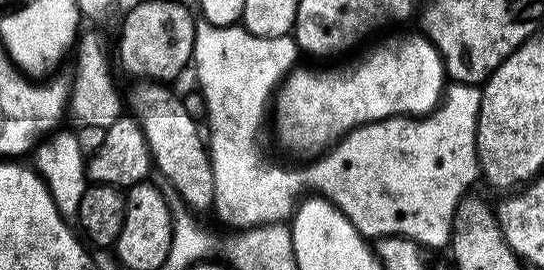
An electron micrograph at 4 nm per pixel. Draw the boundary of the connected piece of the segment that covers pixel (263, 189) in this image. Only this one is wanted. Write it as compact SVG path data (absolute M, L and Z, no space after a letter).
M202 21L195 26L190 67L192 71L194 69L194 75L200 87L198 91L202 100L202 113L206 115L206 123L204 119L206 144L207 151L210 154L210 167L213 169L213 205L211 207L213 215L215 214L222 224L228 227L234 227L230 229L236 231L247 227L266 226L268 223L282 223L293 216L296 209L296 200L299 198L298 191L306 190L306 193L317 193L321 198L330 200L335 208L345 215L346 220L364 237L371 237L370 235L374 235L373 237L402 236L406 239L414 240L417 244L426 249L430 249L430 247L445 248L450 241L450 226L452 225L452 217L454 216L454 207L451 206L451 204L455 202L454 191L459 190L458 192L462 193L469 192L471 188L473 188L470 186L480 179L476 133L477 117L480 113L481 86L472 83L451 82L449 86L445 88L441 103L439 103L429 115L421 117L394 116L390 119L382 119L376 123L366 123L362 127L356 128L355 131L349 131L348 134L337 140L329 150L319 154L317 158L315 158L319 158L315 163L310 163L307 167L302 167L299 171L294 171L292 169L269 165L269 163L265 161L258 141L258 133L262 125L262 115L258 111L250 111L250 107L256 107L263 103L264 89L271 88L271 90L273 90L281 82L281 79L285 78L286 75L294 69L299 57L300 52L298 46L295 44L291 34L276 36L274 38L262 38L250 34L250 32L246 31L245 28L240 25L216 27Z

